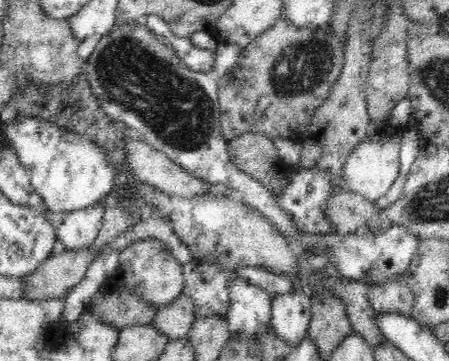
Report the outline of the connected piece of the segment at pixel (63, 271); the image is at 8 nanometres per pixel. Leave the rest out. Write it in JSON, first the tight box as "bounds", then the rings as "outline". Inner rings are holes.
{"bounds":[22,246,95,301],"outline":[[[95,246],[82,250],[65,249],[60,254],[50,255],[32,274],[24,278],[22,299],[40,301],[66,297],[73,286],[82,282],[95,255]]]}

